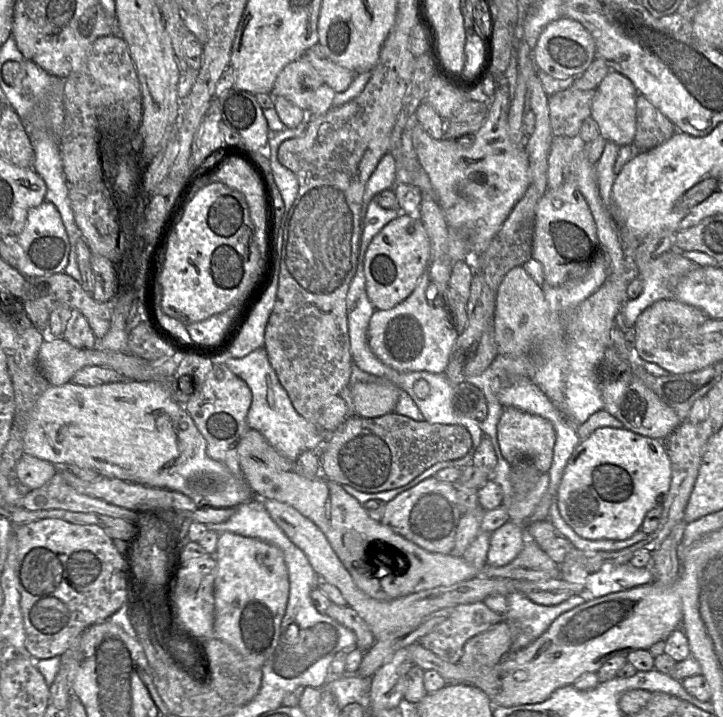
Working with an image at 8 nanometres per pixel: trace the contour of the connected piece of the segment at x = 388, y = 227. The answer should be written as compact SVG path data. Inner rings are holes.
M400 213L387 223L373 237L364 256L365 288L372 305L389 309L406 299L426 271L430 255L430 240L420 218Z

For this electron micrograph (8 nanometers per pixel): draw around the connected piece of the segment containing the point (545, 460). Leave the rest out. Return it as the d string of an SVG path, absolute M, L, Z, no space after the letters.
M505 407L498 422L497 435L502 455L510 465L527 459L541 473L549 471L556 441L556 433L549 420L515 407Z

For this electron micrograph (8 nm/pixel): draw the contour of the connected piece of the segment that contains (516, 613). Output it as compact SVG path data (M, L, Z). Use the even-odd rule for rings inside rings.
M520 592L506 595L507 611L504 619L514 626L514 641L510 651L527 647L540 637L561 614L586 601L575 595L556 605L541 605Z

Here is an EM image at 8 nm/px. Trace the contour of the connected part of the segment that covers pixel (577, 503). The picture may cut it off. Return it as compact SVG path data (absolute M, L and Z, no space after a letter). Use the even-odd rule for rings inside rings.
M601 427L580 443L569 458L559 485L557 505L563 520L589 540L626 540L640 530L646 513L662 505L671 483L665 445L625 427Z

